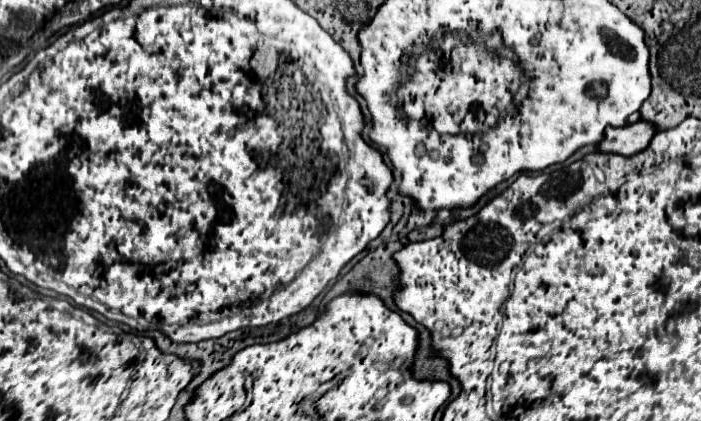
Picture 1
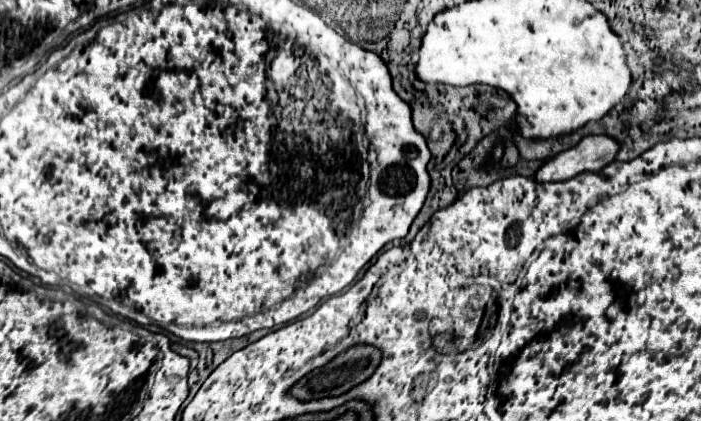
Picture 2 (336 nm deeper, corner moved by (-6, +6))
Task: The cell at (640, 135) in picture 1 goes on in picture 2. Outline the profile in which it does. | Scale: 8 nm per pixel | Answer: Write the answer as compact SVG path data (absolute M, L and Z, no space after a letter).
M585 136L577 146L545 162L535 174L535 180L567 180L585 170L601 170L615 160L619 148L621 144L611 136Z

